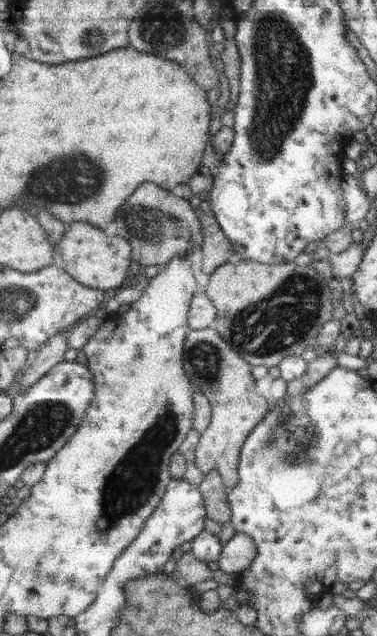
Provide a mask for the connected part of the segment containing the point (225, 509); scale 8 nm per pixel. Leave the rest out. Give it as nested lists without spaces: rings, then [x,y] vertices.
[[[216,469],[201,483],[201,493],[206,499],[209,517],[222,525],[232,521],[234,515],[228,491],[222,473]]]

